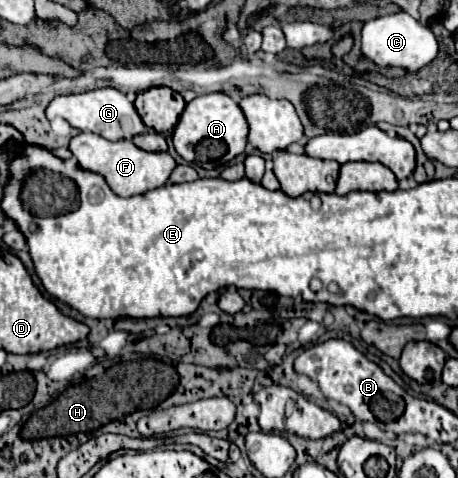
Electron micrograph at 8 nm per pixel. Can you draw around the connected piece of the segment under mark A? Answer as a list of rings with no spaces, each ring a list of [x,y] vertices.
[[[208,93],[208,95],[200,95],[194,101],[190,101],[184,109],[184,113],[180,115],[180,121],[172,133],[172,141],[174,141],[174,149],[178,151],[178,155],[188,161],[194,167],[202,167],[204,171],[214,171],[214,169],[224,169],[234,157],[238,157],[240,153],[244,153],[246,143],[248,143],[248,121],[240,109],[240,105],[228,97],[226,93]]]

